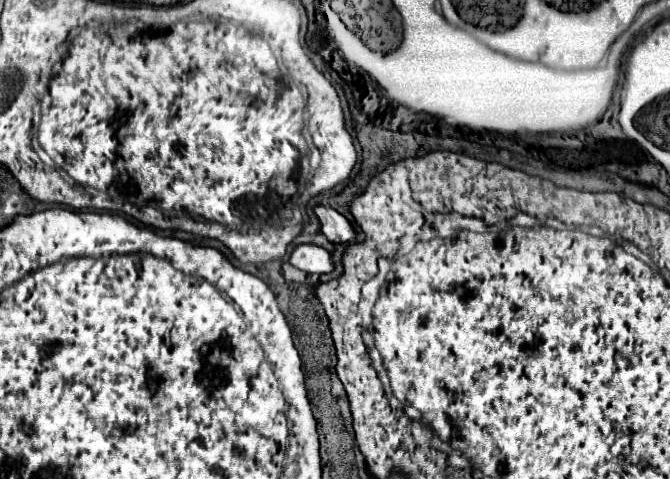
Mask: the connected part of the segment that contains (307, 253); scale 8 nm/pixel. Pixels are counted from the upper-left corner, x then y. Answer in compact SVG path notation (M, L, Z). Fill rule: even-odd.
M296 245L290 253L290 265L300 269L300 271L306 271L306 273L316 273L316 275L322 275L322 273L332 273L334 271L334 265L332 265L332 257L326 249L318 247L318 245Z

